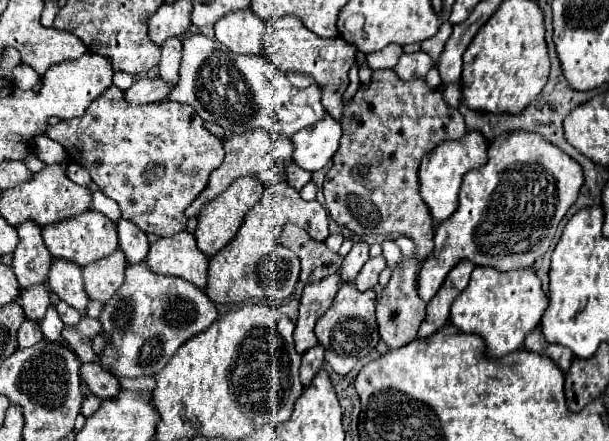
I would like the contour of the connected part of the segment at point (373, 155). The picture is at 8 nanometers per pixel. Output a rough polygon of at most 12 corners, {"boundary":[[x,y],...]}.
{"boundary":[[378,69],[344,103],[324,179],[354,235],[406,235],[432,217],[418,167],[464,117],[426,79]]}

